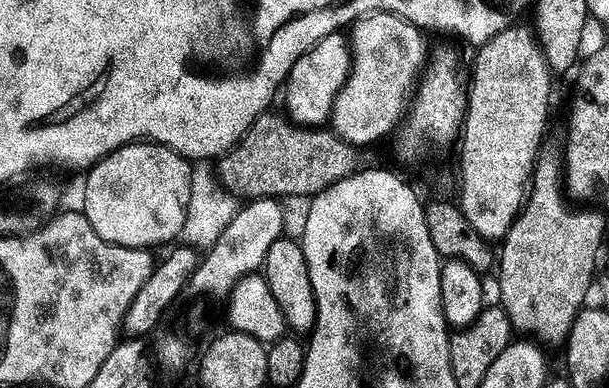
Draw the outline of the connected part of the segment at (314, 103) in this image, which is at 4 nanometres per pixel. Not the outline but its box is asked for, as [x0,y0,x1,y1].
[285,33,351,128]

